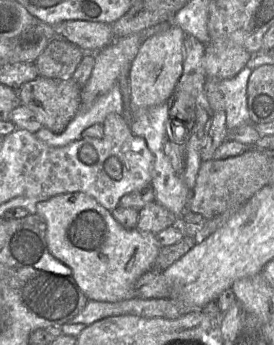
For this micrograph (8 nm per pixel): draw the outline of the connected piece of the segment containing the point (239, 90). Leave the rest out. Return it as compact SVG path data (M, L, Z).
M248 67L233 78L206 77L204 90L213 113L225 111L228 131L250 121L247 85L252 70Z

